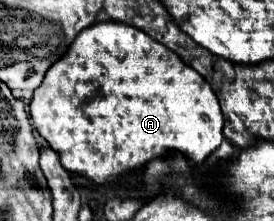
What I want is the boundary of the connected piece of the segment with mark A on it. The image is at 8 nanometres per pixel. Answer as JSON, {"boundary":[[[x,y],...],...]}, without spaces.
{"boundary":[[[96,22],[94,26],[88,26],[86,30],[82,30],[82,34],[78,34],[78,38],[70,44],[70,50],[54,66],[50,66],[50,70],[46,72],[46,78],[42,80],[42,86],[38,86],[38,90],[34,90],[34,96],[30,100],[30,116],[34,120],[34,126],[36,126],[38,134],[44,140],[48,140],[48,144],[60,154],[60,162],[62,162],[62,166],[68,172],[82,174],[84,178],[94,180],[94,182],[110,182],[110,184],[116,184],[120,176],[130,174],[130,172],[142,168],[144,164],[148,164],[156,156],[166,154],[170,150],[178,150],[178,152],[186,154],[192,164],[200,164],[224,140],[224,134],[222,134],[224,118],[222,118],[220,102],[218,102],[212,86],[196,70],[192,70],[190,66],[186,66],[176,52],[172,52],[164,44],[156,42],[154,38],[150,38],[146,32],[138,30],[136,26],[122,24],[122,22]]]}

